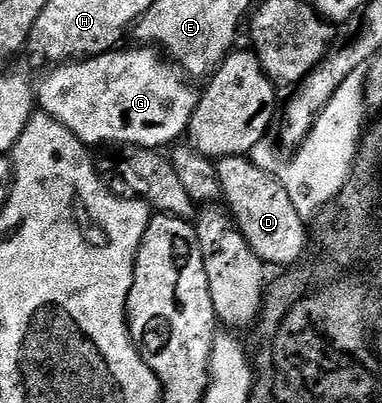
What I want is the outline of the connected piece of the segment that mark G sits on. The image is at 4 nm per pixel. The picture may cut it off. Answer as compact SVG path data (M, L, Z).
M116 48L108 53L98 54L95 58L71 60L51 68L51 71L37 82L38 109L44 114L53 116L57 124L65 124L65 128L76 134L88 148L103 148L108 144L118 144L138 146L141 150L159 150L164 148L163 146L170 147L178 143L186 135L193 120L200 91L194 90L190 86L192 83L158 49L123 49Z

